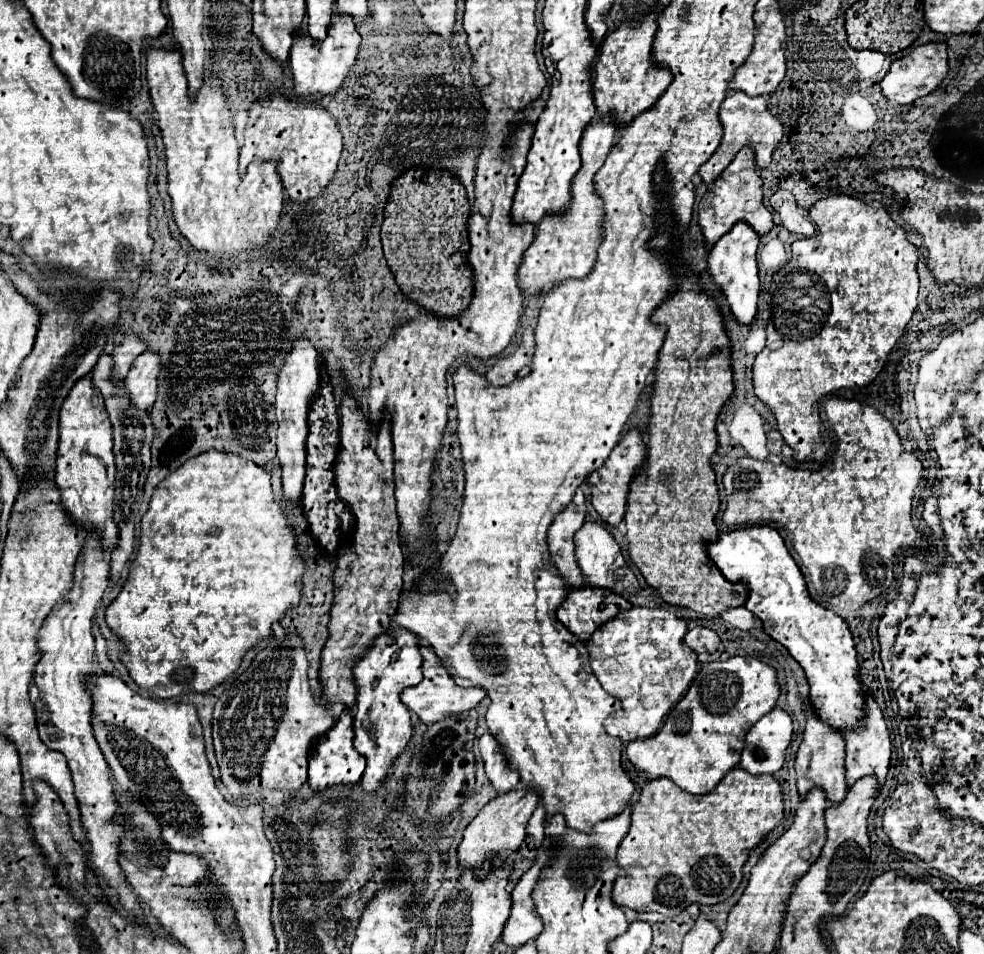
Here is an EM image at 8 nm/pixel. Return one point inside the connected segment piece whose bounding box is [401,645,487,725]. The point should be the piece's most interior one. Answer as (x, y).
(437, 696)

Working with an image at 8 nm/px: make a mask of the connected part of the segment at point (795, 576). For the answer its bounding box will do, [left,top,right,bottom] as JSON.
[709,527,863,731]

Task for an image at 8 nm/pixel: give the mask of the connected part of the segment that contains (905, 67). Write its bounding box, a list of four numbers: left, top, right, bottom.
[881,43,947,105]

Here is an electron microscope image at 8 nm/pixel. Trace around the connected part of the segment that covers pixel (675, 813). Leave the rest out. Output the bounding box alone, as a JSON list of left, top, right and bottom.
[613,767,783,917]

